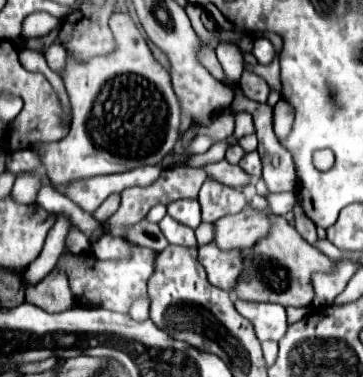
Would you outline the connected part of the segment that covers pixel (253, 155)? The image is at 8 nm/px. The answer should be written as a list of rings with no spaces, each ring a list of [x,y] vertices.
[[[251,151],[251,153],[245,153],[243,155],[243,159],[239,161],[239,167],[243,169],[243,171],[247,171],[249,175],[253,175],[253,177],[261,177],[261,159],[259,159],[259,153],[257,151]]]

